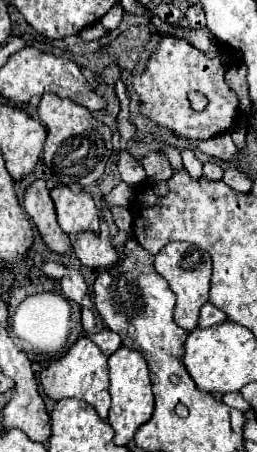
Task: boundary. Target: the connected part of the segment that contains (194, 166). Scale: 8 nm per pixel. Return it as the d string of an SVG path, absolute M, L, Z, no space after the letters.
M186 149L182 152L182 168L190 174L190 178L200 178L202 176L203 164L196 157L191 149Z

